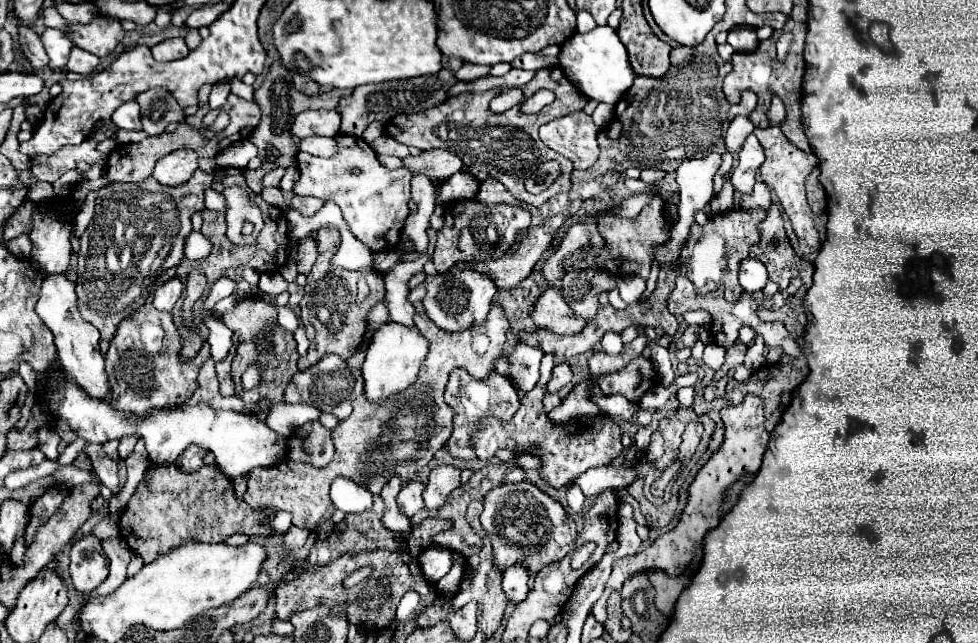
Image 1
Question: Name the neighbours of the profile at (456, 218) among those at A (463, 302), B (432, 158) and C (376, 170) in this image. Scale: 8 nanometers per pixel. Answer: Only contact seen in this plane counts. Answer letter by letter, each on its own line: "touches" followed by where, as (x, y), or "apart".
A: touches (446, 271)
B: apart
C: apart

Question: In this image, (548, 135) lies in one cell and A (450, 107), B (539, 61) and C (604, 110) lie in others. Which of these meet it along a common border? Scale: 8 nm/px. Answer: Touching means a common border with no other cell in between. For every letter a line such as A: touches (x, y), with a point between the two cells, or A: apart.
A: touches (548, 146)
B: apart
C: touches (593, 123)

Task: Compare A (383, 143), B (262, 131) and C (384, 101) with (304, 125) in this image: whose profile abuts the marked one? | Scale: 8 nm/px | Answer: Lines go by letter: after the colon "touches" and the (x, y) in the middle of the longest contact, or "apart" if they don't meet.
A: apart
B: touches (306, 110)
C: touches (339, 120)

